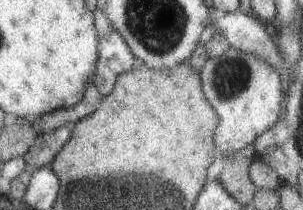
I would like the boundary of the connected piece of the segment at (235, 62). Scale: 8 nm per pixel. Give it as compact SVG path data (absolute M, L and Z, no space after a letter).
M230 48L219 58L209 58L199 71L199 76L204 97L218 118L213 137L221 152L241 150L248 142L257 140L280 118L284 91L279 71L256 56Z

